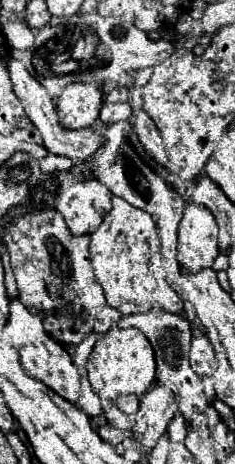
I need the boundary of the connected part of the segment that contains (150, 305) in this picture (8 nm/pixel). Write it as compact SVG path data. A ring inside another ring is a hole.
M113 197L113 209L103 219L97 233L91 235L89 251L95 275L105 289L107 305L117 309L123 317L149 311L163 311L173 315L183 311L179 295L167 285L159 247L161 239L155 219L147 211L131 207L121 197Z

